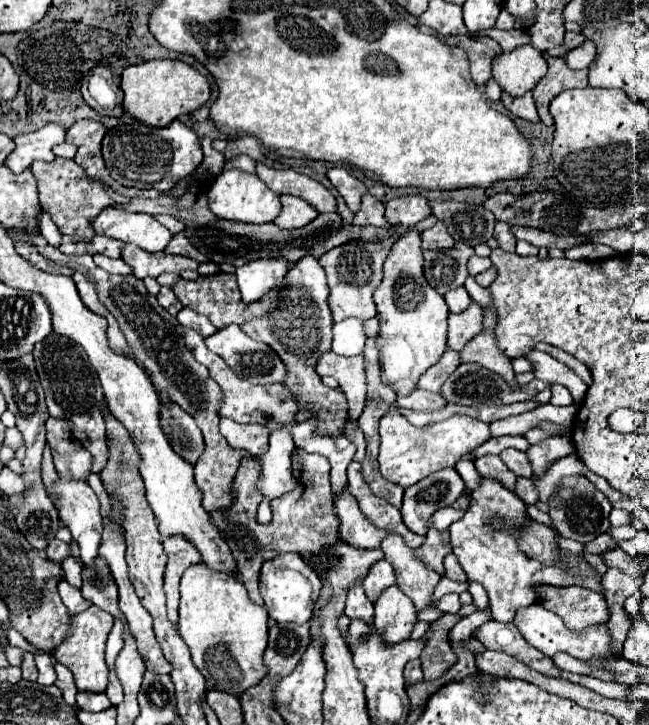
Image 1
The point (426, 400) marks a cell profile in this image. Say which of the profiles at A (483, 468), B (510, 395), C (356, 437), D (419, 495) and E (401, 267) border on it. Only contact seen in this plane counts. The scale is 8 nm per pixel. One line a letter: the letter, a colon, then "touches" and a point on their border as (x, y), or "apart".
A: apart
B: touches (443, 397)
C: apart
D: apart
E: touches (408, 394)

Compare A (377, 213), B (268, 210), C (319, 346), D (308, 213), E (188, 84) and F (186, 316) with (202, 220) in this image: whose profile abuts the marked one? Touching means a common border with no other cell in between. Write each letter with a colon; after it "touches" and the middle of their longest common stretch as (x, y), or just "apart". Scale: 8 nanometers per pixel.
A: touches (370, 225)
B: touches (224, 218)
C: touches (305, 255)
D: touches (294, 228)
E: apart
F: apart

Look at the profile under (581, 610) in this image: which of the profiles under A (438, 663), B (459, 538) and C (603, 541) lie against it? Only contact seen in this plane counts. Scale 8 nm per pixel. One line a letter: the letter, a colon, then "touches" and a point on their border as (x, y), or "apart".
A: apart
B: touches (562, 586)
C: apart

